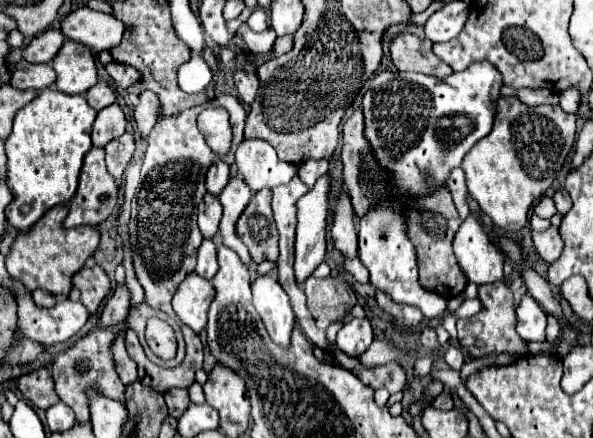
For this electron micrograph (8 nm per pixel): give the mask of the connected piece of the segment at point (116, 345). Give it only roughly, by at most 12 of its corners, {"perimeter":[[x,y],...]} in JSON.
{"perimeter":[[125,323],[119,327],[111,357],[119,379],[127,385],[137,379],[137,365],[125,351]]}

